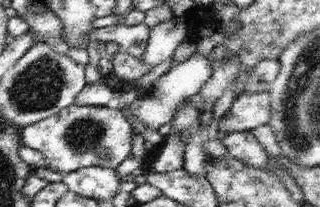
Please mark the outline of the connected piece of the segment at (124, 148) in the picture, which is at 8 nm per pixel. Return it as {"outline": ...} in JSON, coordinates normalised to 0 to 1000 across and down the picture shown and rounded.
{"outline":[[[216,507],[159,560],[119,580],[109,599],[69,614],[72,696],[122,725],[166,821],[194,841],[234,831],[272,807],[363,816],[409,744],[409,696],[422,638],[391,551],[359,512],[234,512]]]}

